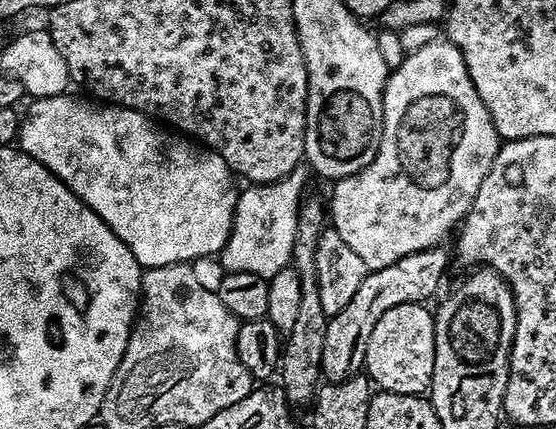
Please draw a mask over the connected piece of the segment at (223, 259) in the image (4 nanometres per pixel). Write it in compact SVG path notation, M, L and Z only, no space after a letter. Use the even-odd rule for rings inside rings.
M302 168L294 169L287 177L268 185L248 184L247 190L236 196L231 234L217 257L226 272L249 271L269 279L292 264L291 252L297 235L299 206L305 200L303 188L307 185L303 172Z

